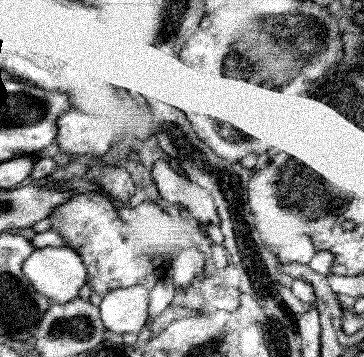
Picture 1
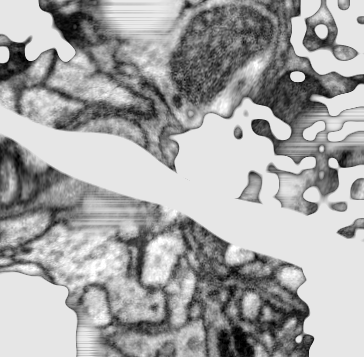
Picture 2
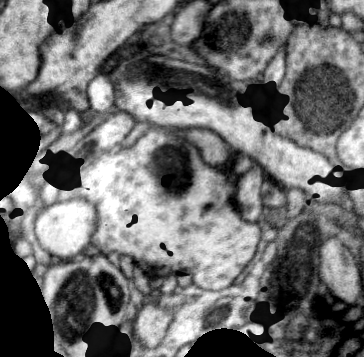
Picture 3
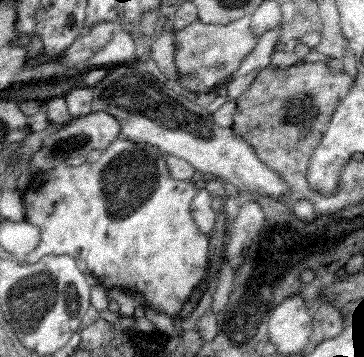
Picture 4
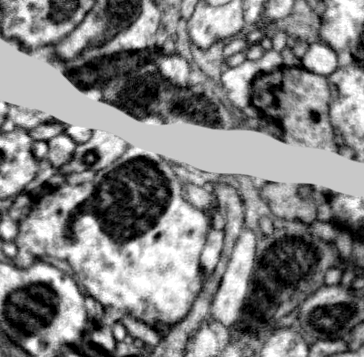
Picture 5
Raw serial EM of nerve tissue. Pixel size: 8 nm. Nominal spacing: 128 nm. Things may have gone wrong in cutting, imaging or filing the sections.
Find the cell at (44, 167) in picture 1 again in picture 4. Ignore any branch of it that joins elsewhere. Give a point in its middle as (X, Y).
(39, 122)

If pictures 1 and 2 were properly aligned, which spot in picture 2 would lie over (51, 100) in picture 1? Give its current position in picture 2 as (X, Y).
(1, 70)

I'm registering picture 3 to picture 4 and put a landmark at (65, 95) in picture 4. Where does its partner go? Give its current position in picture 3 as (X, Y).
(92, 91)

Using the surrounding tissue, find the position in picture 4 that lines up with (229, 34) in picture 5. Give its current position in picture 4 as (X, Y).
(229, 61)

